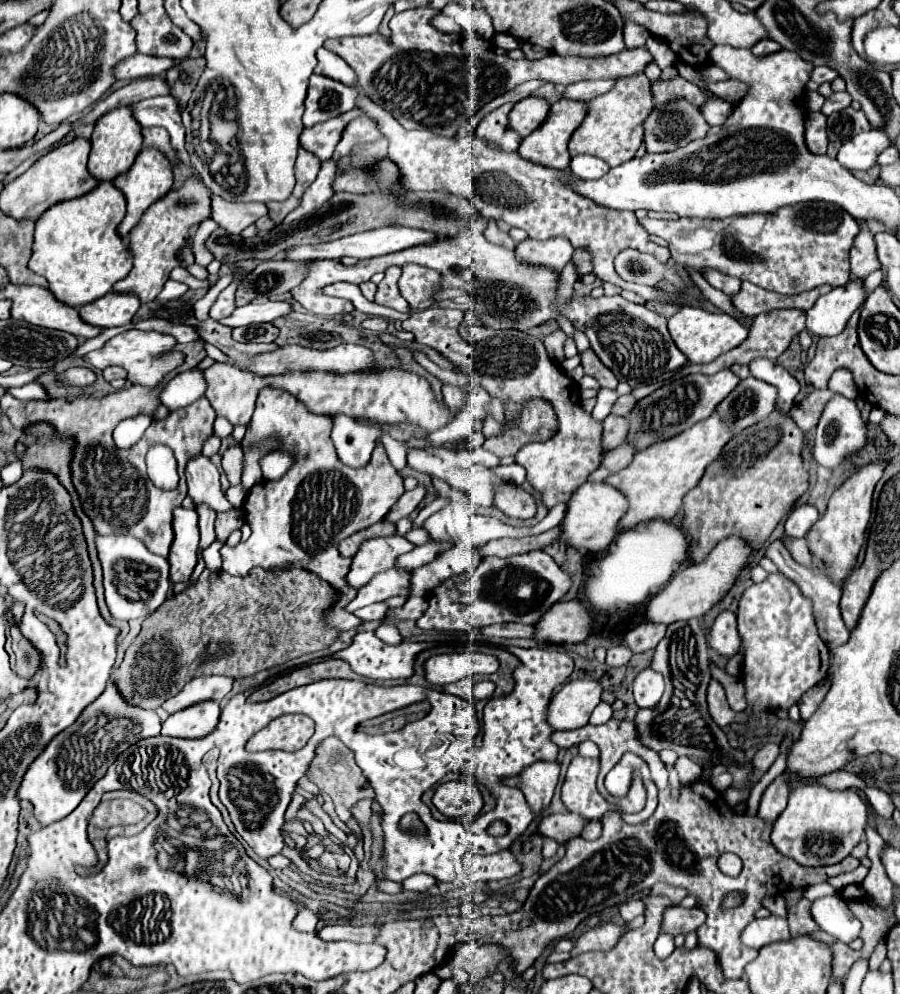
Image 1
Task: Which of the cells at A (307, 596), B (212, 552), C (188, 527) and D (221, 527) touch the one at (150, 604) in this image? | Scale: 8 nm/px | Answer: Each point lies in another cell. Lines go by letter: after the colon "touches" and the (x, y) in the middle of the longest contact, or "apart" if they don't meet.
A: touches (156, 609)
B: apart
C: touches (169, 568)
D: apart

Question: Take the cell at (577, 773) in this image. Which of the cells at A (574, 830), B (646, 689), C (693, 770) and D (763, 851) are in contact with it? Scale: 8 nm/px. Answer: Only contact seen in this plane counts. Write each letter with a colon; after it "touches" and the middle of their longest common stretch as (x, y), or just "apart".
A: touches (579, 813)
B: apart
C: apart
D: touches (596, 783)

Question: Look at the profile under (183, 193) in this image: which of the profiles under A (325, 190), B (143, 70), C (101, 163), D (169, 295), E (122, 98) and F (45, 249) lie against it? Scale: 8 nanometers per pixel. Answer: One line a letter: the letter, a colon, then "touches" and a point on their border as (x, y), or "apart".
A: apart
B: apart
C: apart
D: touches (162, 288)
E: apart
F: touches (131, 266)

